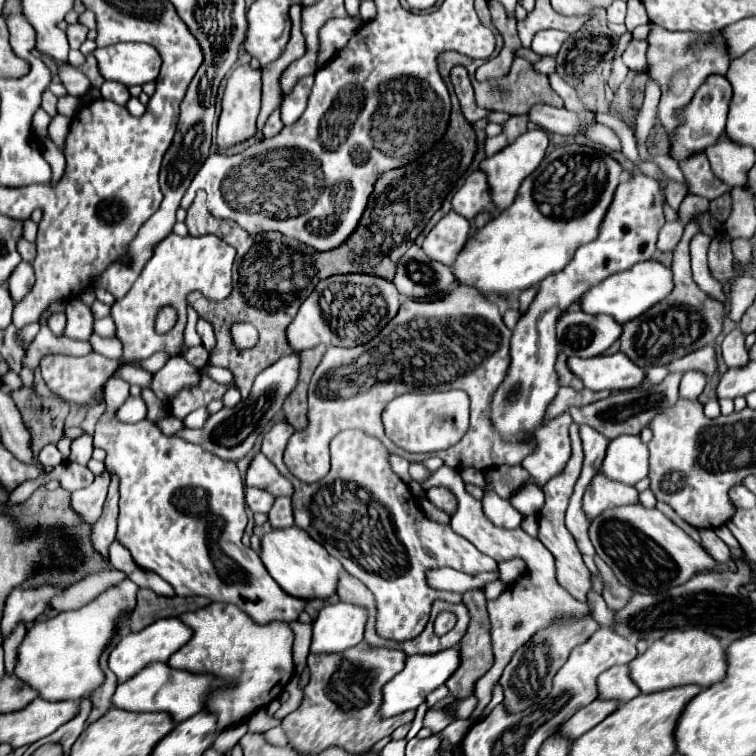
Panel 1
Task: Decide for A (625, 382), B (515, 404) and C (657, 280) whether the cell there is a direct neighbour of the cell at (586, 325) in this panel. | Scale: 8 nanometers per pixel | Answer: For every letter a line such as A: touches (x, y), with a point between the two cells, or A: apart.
A: touches (585, 357)
B: touches (555, 329)
C: touches (602, 313)

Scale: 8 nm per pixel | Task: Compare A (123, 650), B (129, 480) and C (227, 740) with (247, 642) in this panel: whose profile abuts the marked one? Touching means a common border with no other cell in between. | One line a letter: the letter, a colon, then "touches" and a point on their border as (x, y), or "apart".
A: touches (187, 641)
B: touches (248, 614)
C: touches (233, 726)

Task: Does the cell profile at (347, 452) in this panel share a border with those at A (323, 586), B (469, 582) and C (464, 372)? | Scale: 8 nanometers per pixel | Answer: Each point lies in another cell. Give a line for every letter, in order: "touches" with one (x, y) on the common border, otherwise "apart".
A: touches (320, 545)
B: touches (455, 570)
C: touches (329, 453)

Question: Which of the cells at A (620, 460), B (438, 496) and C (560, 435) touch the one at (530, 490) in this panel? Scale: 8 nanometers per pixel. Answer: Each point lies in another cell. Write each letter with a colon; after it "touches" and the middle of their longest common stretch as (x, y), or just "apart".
A: apart
B: apart
C: touches (536, 484)

